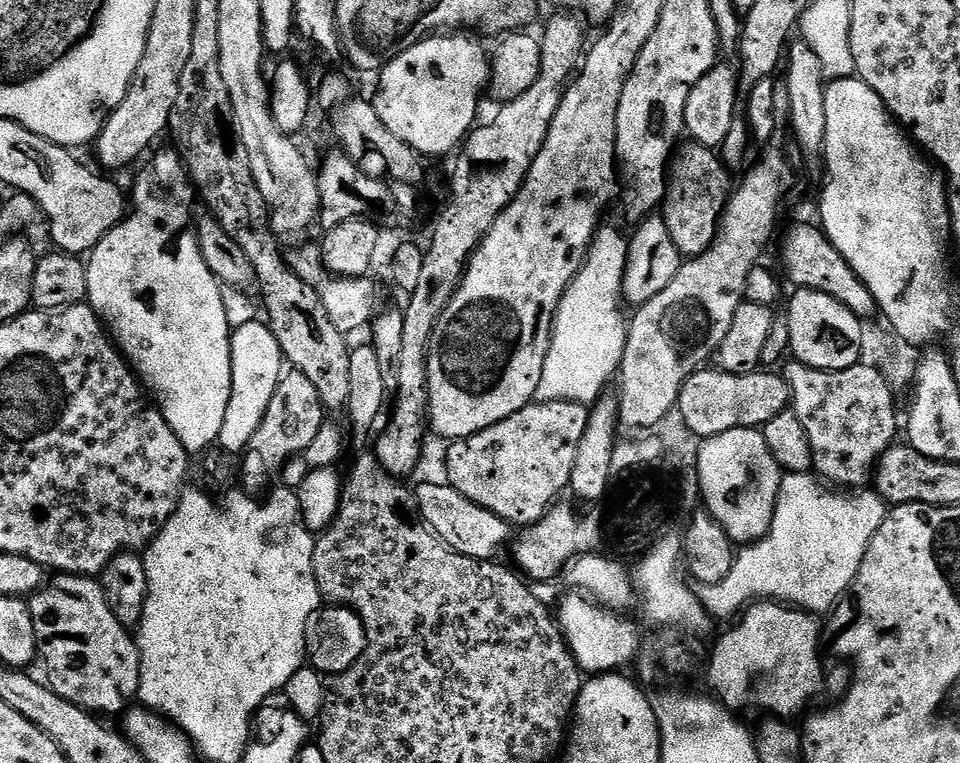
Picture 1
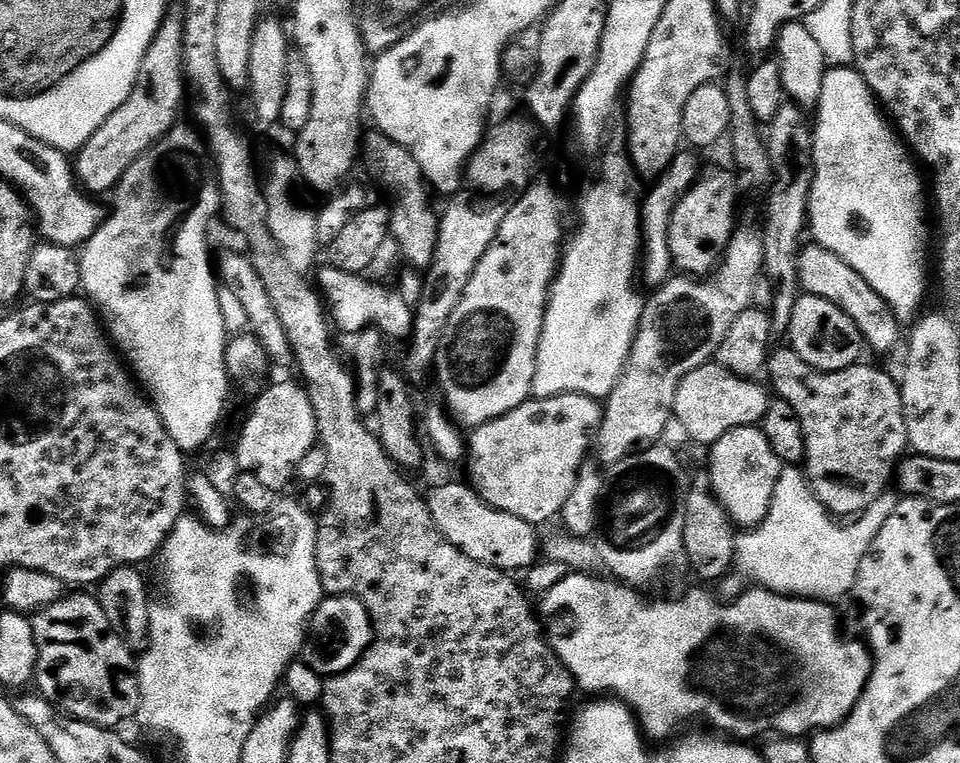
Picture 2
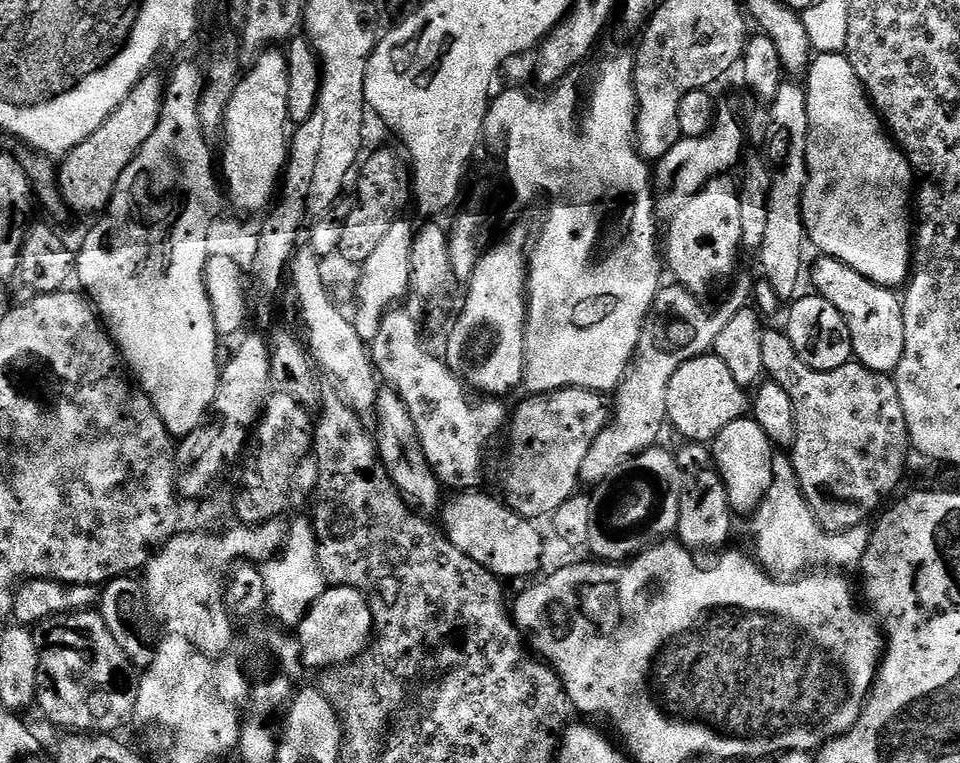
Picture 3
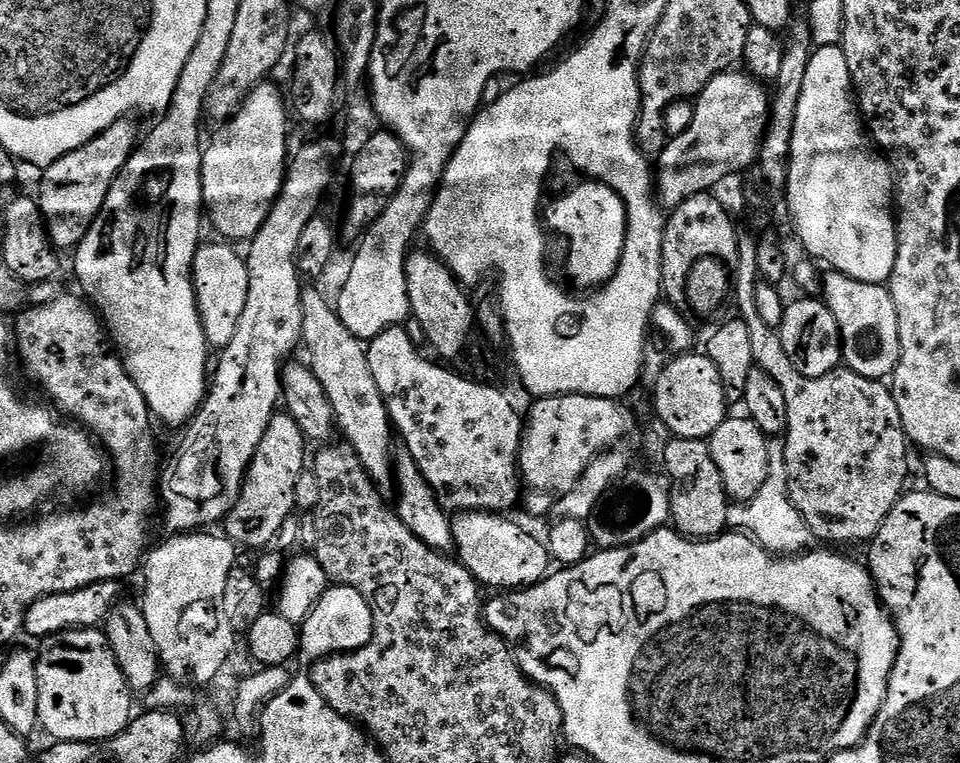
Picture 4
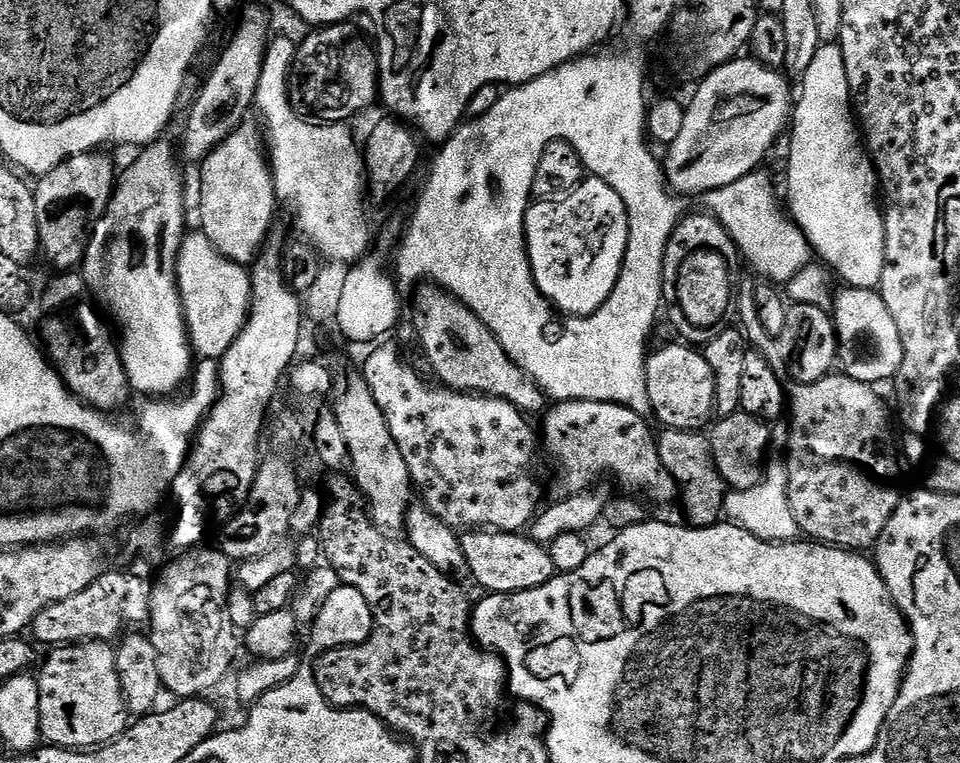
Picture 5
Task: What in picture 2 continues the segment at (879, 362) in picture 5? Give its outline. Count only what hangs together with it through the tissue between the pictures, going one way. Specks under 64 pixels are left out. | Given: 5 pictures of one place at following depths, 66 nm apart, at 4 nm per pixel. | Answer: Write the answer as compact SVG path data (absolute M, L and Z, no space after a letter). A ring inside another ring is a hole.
M808 242L800 250L800 286L807 295L826 298L834 302L858 326L860 335L869 349L876 352L892 352L900 340L901 321L896 319L892 307L838 254L826 250L821 244Z

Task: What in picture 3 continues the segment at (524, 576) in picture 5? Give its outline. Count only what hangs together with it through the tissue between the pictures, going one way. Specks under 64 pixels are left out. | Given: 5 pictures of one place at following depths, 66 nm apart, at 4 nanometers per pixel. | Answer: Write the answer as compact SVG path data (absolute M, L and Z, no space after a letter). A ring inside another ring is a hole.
M484 490L456 492L443 501L442 531L448 540L495 576L508 580L520 580L523 576L535 577L544 560L544 540L535 523L519 516L503 499L495 500Z

